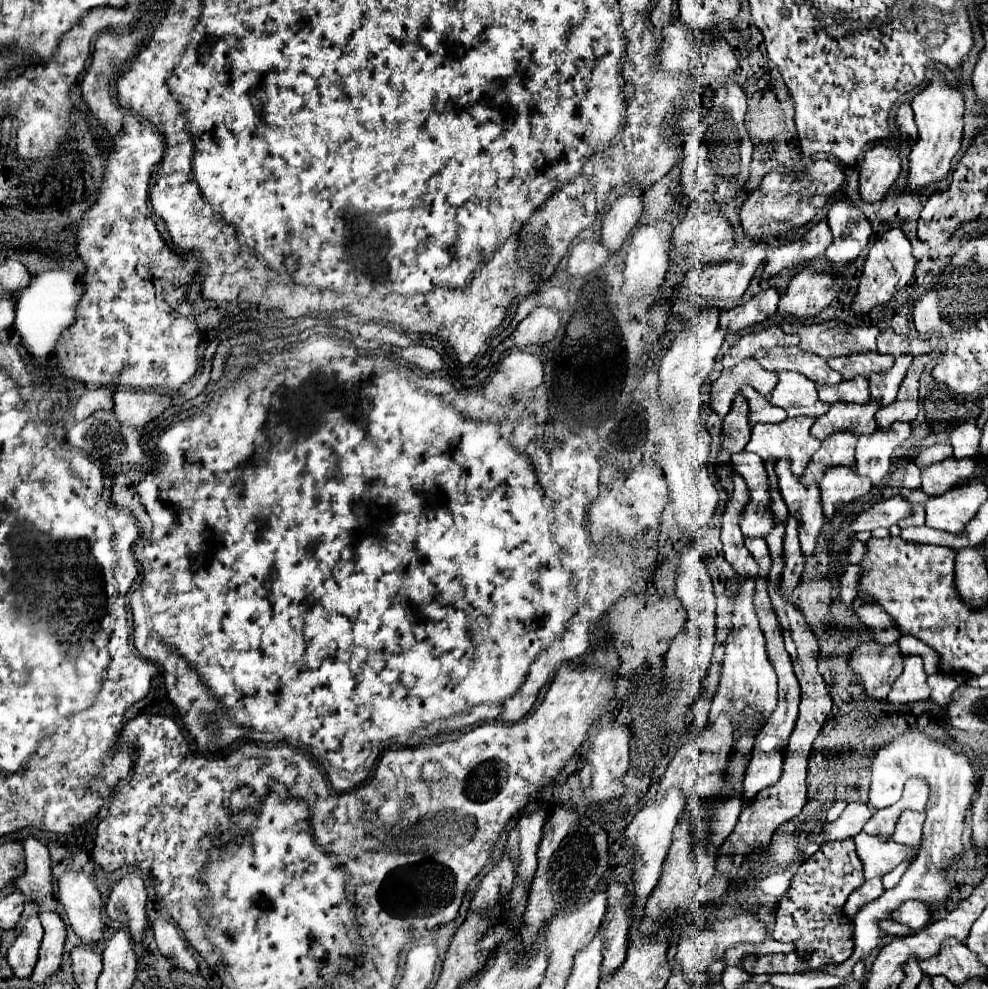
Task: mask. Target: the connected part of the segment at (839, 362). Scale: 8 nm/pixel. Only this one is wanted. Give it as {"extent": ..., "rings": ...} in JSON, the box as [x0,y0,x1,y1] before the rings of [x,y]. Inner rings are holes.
{"extent":[827,351,893,379],"rings":[[[867,351],[867,353],[853,353],[847,357],[829,357],[827,363],[831,369],[839,371],[843,379],[851,379],[855,375],[869,377],[875,371],[885,371],[893,365],[893,355],[883,355],[879,351]]]}

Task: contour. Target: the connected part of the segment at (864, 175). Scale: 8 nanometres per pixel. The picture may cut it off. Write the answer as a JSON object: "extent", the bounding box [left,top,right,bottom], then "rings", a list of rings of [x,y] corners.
{"extent":[859,145,901,201],"rings":[[[875,145],[865,153],[861,175],[859,175],[859,195],[865,201],[879,201],[887,195],[889,187],[901,173],[899,149],[891,145]]]}

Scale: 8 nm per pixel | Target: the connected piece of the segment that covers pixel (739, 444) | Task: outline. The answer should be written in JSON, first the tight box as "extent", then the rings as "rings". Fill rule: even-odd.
{"extent":[721,393,751,453],"rings":[[[739,393],[733,399],[731,411],[723,419],[721,449],[725,453],[741,451],[749,443],[749,435],[751,435],[751,425],[747,419],[747,403],[745,403],[745,397]]]}

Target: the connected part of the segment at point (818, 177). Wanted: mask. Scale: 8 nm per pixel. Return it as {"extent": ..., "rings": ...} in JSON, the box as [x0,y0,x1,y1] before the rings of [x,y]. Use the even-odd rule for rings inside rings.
{"extent":[739,163,845,239],"rings":[[[831,163],[831,171],[825,169],[823,173],[809,175],[809,179],[805,183],[803,183],[803,179],[789,181],[787,177],[783,181],[779,181],[777,175],[779,175],[779,171],[771,171],[769,175],[765,175],[761,185],[747,197],[747,201],[741,207],[741,213],[739,213],[741,227],[753,239],[765,239],[771,235],[775,235],[775,237],[789,235],[793,229],[809,223],[813,219],[813,215],[817,213],[817,209],[821,209],[827,201],[827,199],[813,199],[813,197],[815,195],[831,197],[833,193],[837,193],[841,189],[843,179],[845,179],[845,175],[841,175],[841,171],[837,169],[835,163]]]}

